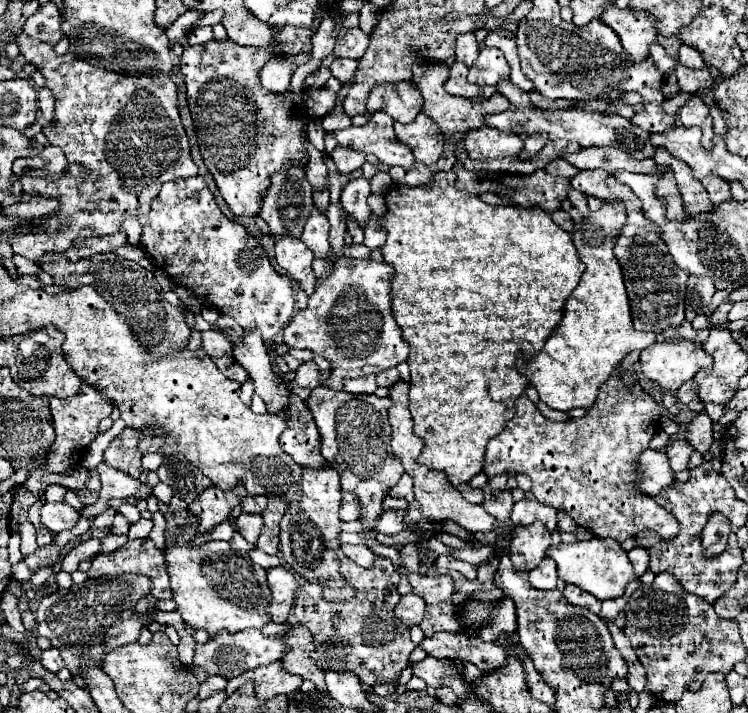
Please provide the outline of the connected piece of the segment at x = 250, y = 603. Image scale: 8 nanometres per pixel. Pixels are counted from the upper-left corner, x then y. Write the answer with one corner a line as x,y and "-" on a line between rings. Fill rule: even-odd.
206,542
202,546
166,544
164,564
174,588
174,602
184,622
208,630
216,636
220,630
238,632
246,628
262,628
270,622
266,606
270,602
270,588
266,584
266,570
254,564
244,550
232,550
228,542

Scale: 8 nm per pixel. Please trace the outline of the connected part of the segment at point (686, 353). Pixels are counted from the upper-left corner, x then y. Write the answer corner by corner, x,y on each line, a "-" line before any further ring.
690,340
678,344
656,342
640,354
642,374
670,392
676,392
684,382
710,366
712,358

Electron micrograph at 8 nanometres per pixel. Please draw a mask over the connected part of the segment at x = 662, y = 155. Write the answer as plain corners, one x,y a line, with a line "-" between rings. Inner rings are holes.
658,148
654,158
658,160
658,164
670,166
670,170
674,172
678,188
680,188
680,194
682,194
682,200
684,200
684,206
686,206
686,212
692,218
696,218
700,214
706,214
706,212
714,212
714,204
710,202
710,198
708,198
706,190
702,188
702,184
694,178
692,168
688,168
688,164
684,164
682,160
676,160
664,148

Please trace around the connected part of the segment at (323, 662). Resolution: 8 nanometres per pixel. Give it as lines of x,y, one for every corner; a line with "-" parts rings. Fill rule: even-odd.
338,550
338,558
340,574
346,586
354,588
354,598
346,602
328,602
322,594
324,586
318,582
306,582
296,592
294,616
312,632
312,644
316,646
312,658
322,672
354,672
366,686
396,684
416,646
410,640
410,630
394,616
394,606
400,600
396,586
390,582
394,568
384,558
376,558
372,568
360,568
352,564
342,550

